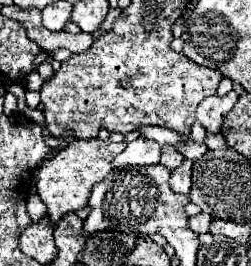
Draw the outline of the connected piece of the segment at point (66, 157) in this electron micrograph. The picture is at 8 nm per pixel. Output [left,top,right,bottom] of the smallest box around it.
[35,138,127,224]

